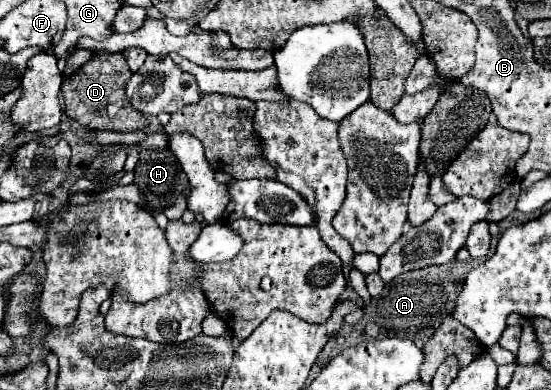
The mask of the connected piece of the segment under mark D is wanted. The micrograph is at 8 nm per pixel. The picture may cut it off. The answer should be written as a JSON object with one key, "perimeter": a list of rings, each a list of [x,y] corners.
{"perimeter":[[[95,53],[89,65],[83,65],[73,77],[63,81],[63,111],[69,119],[75,119],[85,129],[91,131],[139,131],[147,127],[147,119],[143,113],[133,109],[125,95],[125,85],[131,79],[131,69],[123,57],[123,53]]]}

